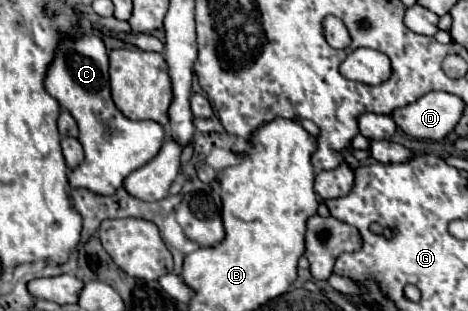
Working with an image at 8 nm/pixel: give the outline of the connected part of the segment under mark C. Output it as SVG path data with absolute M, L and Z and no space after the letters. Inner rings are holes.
M76 25L82 33L68 35L54 51L54 59L50 67L46 69L44 77L44 89L60 103L62 109L66 109L78 123L78 141L84 147L84 163L72 169L70 175L70 187L84 187L98 195L112 195L118 187L122 187L122 181L126 175L136 171L138 167L146 165L162 147L166 131L160 123L154 121L132 121L122 115L122 111L114 105L110 99L110 79L108 79L108 53L106 45L100 35L94 35L92 31L84 31L82 25Z

